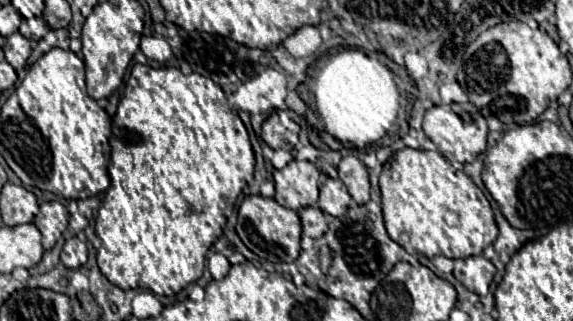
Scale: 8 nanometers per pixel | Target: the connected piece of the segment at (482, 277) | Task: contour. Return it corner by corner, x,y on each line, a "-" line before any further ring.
470,256
462,260
454,260
454,276
456,280
466,286
470,292
478,296
488,294
488,286
496,274
496,268
484,256

